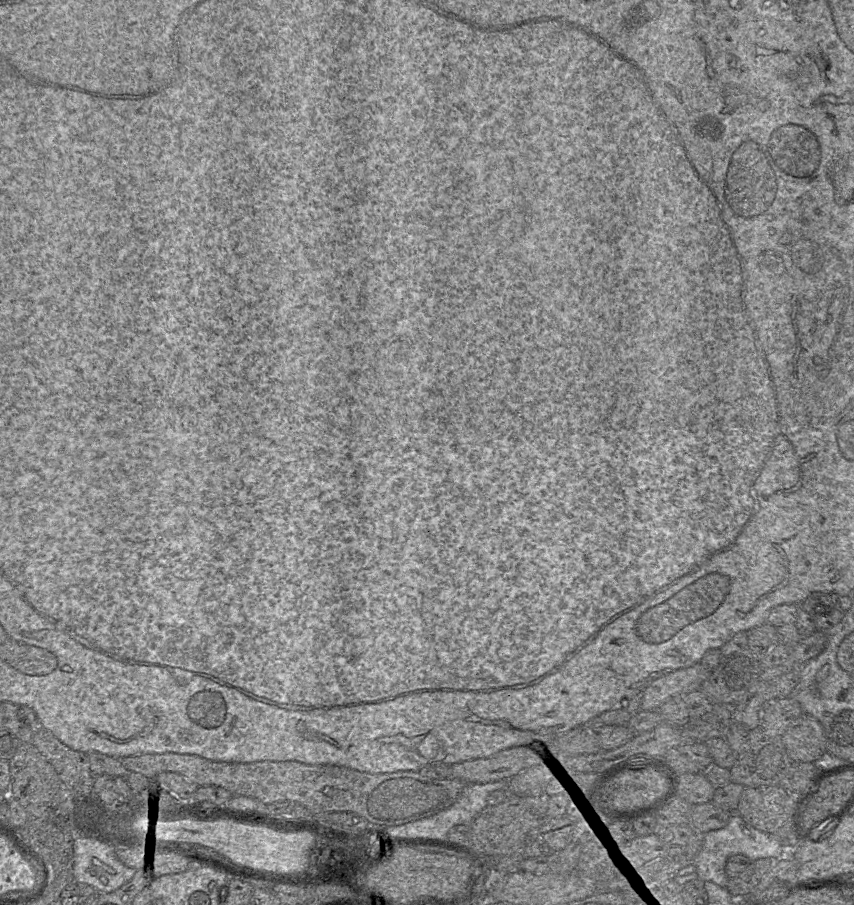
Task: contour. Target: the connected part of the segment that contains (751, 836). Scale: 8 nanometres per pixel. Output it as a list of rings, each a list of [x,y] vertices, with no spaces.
[[[735,812],[732,813],[726,826],[710,830],[704,834],[702,848],[693,860],[698,878],[703,881],[714,882],[721,887],[726,887],[729,877],[726,875],[725,866],[728,859],[737,854],[743,854],[752,861],[762,858],[779,859],[786,855],[786,849],[776,835],[754,828]]]

